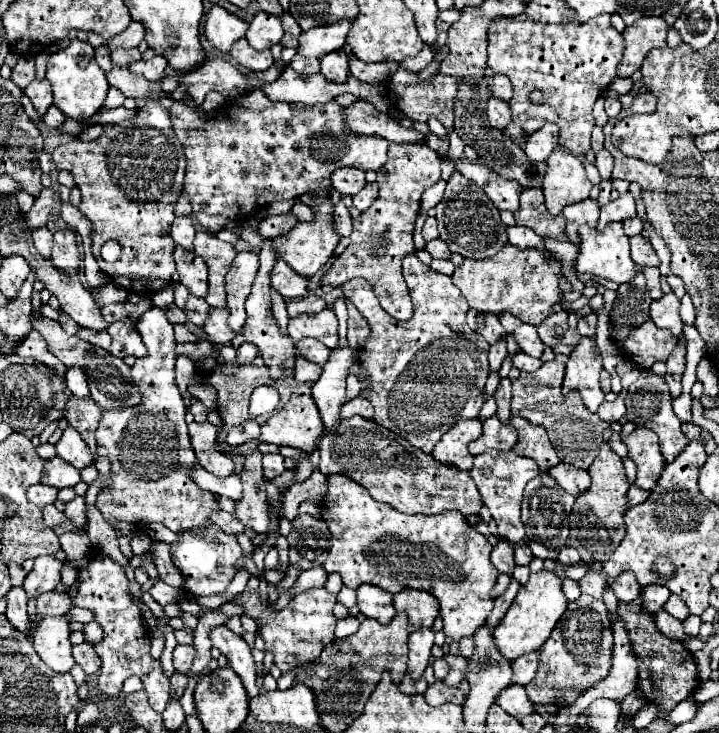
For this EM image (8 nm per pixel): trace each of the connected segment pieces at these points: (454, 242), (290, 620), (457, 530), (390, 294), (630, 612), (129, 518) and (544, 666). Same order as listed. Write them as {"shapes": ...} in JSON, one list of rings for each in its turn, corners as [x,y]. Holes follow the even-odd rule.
{"shapes":[[[[454,172],[452,178],[448,180],[444,198],[436,206],[436,212],[438,212],[436,220],[438,220],[440,238],[448,244],[452,254],[460,254],[472,260],[490,258],[490,256],[496,256],[496,252],[508,244],[506,226],[500,220],[498,208],[478,186],[474,186],[460,172]]],[[[312,588],[306,590],[290,600],[290,604],[280,610],[272,612],[270,604],[262,604],[258,598],[258,592],[242,592],[234,598],[234,602],[244,604],[248,616],[260,618],[262,628],[260,634],[264,636],[266,650],[274,654],[274,664],[280,668],[280,672],[290,672],[300,664],[314,662],[324,646],[334,642],[334,628],[336,628],[336,618],[332,614],[332,608],[336,604],[336,596],[326,592],[324,588]]],[[[344,474],[328,476],[328,492],[320,502],[320,516],[328,524],[332,534],[332,548],[328,552],[328,560],[324,570],[328,574],[336,572],[342,576],[342,584],[348,588],[358,588],[362,584],[378,586],[390,594],[402,592],[404,588],[426,590],[440,602],[440,618],[444,622],[444,634],[452,640],[472,638],[474,632],[486,622],[490,610],[494,606],[490,598],[490,590],[496,584],[498,570],[490,562],[492,546],[488,540],[468,524],[468,520],[458,510],[446,510],[436,516],[424,514],[402,514],[382,502],[366,496],[366,488],[358,482],[350,480]]],[[[390,144],[388,162],[378,172],[380,196],[378,200],[352,220],[350,246],[334,260],[332,268],[320,278],[320,284],[342,286],[350,278],[366,278],[380,306],[398,320],[410,320],[412,316],[412,300],[402,278],[402,258],[414,252],[414,226],[420,214],[420,198],[422,192],[440,180],[440,160],[438,154],[426,146],[410,146],[410,144]]],[[[638,596],[638,600],[634,600],[634,604],[618,602],[616,616],[618,616],[618,620],[622,620],[622,624],[628,632],[628,638],[630,638],[632,652],[638,658],[638,690],[642,692],[642,696],[648,702],[658,706],[660,714],[674,710],[674,706],[678,702],[690,698],[696,692],[696,688],[700,686],[694,656],[686,650],[686,646],[682,642],[664,636],[656,628],[654,616],[642,608],[642,596]]],[[[154,306],[136,322],[136,328],[148,350],[148,354],[138,358],[132,366],[132,378],[142,392],[142,404],[104,412],[98,422],[96,442],[108,450],[112,488],[98,494],[96,506],[110,524],[114,520],[128,524],[160,522],[172,532],[210,526],[210,514],[220,510],[220,506],[214,494],[200,490],[188,476],[196,456],[186,430],[184,402],[174,378],[176,342],[172,324],[164,312]]],[[[582,594],[578,600],[568,602],[566,616],[554,628],[550,640],[540,648],[540,664],[536,678],[526,686],[526,692],[534,704],[552,704],[564,700],[572,704],[586,688],[602,680],[610,670],[612,660],[612,624],[602,600],[596,600],[588,594]],[[570,612],[586,612],[586,624],[566,624]]]]}

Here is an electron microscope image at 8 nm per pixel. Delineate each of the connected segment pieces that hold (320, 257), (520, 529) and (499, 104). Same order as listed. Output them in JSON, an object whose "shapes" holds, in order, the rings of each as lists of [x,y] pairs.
{"shapes":[[[[318,194],[314,196],[316,200],[320,200],[320,208],[316,208],[316,218],[314,222],[300,222],[296,228],[292,228],[286,236],[278,236],[274,238],[274,250],[278,252],[278,258],[284,260],[286,264],[290,264],[292,270],[296,270],[302,276],[314,276],[332,256],[334,248],[340,242],[340,236],[334,232],[332,228],[332,202],[328,202],[328,196]]],[[[488,450],[486,454],[480,454],[474,458],[474,468],[470,470],[472,480],[476,482],[480,496],[484,500],[484,504],[488,506],[494,522],[498,524],[498,536],[518,544],[524,540],[524,524],[520,520],[520,502],[522,502],[522,492],[524,486],[528,484],[528,480],[536,478],[540,474],[540,468],[534,460],[530,458],[522,458],[518,454],[504,452],[504,450]]],[[[490,98],[488,100],[488,108],[486,108],[486,114],[488,114],[488,124],[496,130],[504,130],[508,124],[510,124],[510,106],[508,102],[504,100],[498,100],[498,98]]]]}

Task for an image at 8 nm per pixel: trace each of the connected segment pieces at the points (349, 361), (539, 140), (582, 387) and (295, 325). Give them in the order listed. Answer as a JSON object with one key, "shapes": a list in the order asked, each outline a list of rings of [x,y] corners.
{"shapes":[[[[350,346],[332,350],[320,380],[312,386],[312,398],[324,420],[324,434],[334,432],[334,428],[340,424],[340,408],[346,402],[344,390],[348,368],[354,366],[356,362],[358,352],[354,352]]],[[[544,124],[540,130],[530,134],[526,138],[524,152],[534,162],[548,160],[550,152],[558,146],[558,126],[556,124]]],[[[582,338],[566,364],[562,394],[568,396],[568,392],[572,390],[580,392],[582,404],[590,412],[596,412],[598,406],[604,402],[604,392],[600,390],[598,384],[600,372],[602,372],[602,356],[596,348],[596,342],[590,338]]],[[[322,310],[318,314],[298,314],[288,322],[288,334],[292,340],[316,338],[326,344],[330,350],[338,344],[338,318],[332,310]]]]}

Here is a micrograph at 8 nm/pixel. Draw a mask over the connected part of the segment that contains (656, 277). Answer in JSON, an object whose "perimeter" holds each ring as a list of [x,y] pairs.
{"perimeter":[[[644,268],[642,274],[646,278],[646,286],[648,286],[648,292],[650,292],[652,300],[662,298],[662,290],[660,290],[660,270],[658,268]]]}

